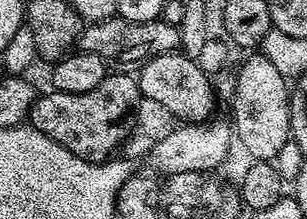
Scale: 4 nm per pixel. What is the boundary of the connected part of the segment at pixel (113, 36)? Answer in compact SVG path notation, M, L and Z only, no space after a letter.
M119 17L97 19L81 31L79 50L102 57L105 68L116 73L136 73L156 55L170 55L181 50L180 29L165 19L154 21L126 21Z

